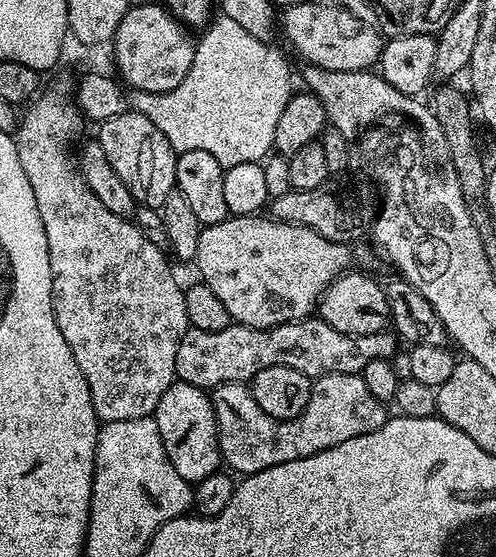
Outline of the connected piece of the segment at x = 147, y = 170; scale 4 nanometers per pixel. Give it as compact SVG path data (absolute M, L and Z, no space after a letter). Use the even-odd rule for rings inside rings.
M126 111L108 117L106 121L100 122L98 129L101 130L95 133L96 140L101 142L111 167L115 167L115 175L119 175L123 183L127 183L127 191L131 191L138 205L160 210L167 195L175 191L177 184L175 167L178 158L163 131L159 131L159 127L151 123L151 119L136 111Z

